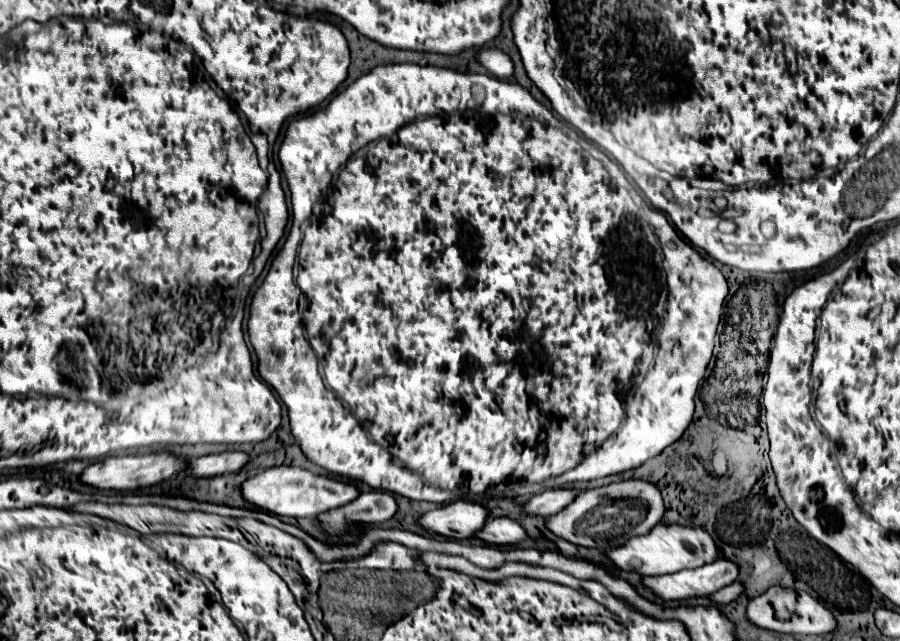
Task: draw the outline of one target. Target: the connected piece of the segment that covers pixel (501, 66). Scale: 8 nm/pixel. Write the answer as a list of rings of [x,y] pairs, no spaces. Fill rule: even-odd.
[[[492,47],[492,49],[484,49],[478,53],[478,61],[482,61],[482,65],[496,77],[500,79],[506,79],[512,75],[514,67],[512,67],[512,61],[506,53],[502,53],[500,49]]]

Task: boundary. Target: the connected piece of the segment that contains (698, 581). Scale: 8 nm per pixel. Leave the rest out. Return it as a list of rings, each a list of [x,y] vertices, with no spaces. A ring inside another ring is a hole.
[[[716,559],[714,563],[702,565],[700,569],[684,569],[672,575],[642,577],[642,585],[664,603],[670,603],[694,597],[708,597],[736,581],[736,577],[738,567],[732,561]]]

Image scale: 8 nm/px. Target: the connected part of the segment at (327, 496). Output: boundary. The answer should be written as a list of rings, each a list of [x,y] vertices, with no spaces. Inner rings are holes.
[[[270,467],[258,475],[248,477],[240,485],[242,499],[254,505],[260,511],[268,511],[272,515],[284,515],[284,517],[316,517],[328,509],[336,509],[340,505],[346,505],[352,501],[352,497],[358,497],[358,489],[348,483],[340,483],[322,475],[314,475],[300,467]]]

